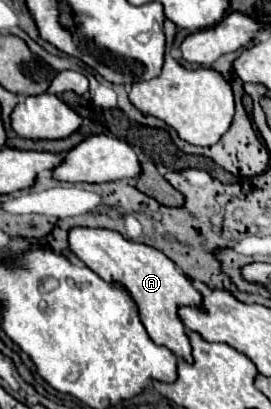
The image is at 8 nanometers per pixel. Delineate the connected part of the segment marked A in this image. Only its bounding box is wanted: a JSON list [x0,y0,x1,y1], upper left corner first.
[68,226,202,362]

